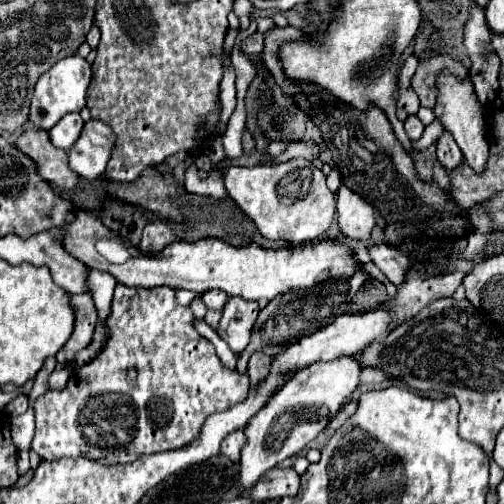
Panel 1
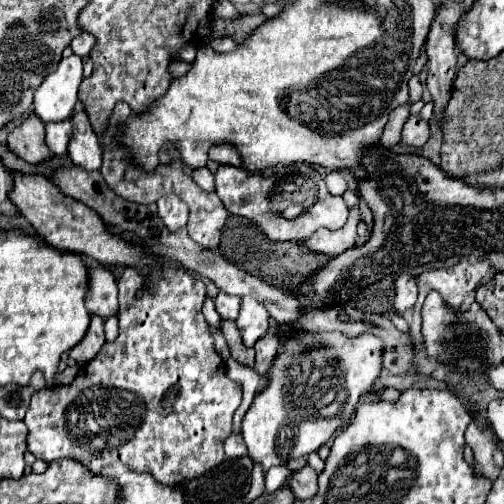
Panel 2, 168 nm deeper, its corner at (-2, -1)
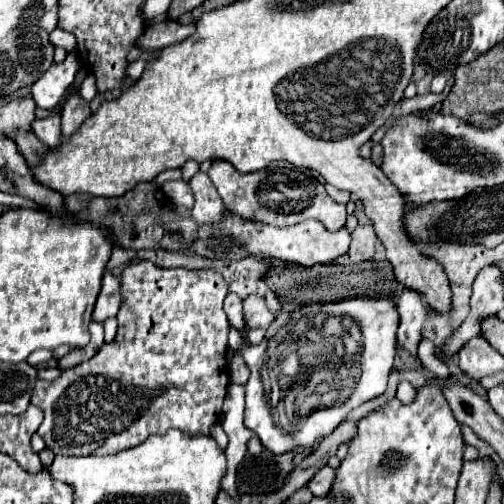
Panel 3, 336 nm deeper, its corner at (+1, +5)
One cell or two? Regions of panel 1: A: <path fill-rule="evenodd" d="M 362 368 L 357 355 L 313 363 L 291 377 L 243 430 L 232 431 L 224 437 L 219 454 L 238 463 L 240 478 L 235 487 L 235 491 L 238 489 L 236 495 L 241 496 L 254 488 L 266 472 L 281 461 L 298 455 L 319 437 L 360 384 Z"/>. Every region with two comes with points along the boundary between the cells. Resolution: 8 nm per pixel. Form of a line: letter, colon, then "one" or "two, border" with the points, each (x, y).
A: two, border (243, 430), (244, 442), (240, 449), (238, 462)

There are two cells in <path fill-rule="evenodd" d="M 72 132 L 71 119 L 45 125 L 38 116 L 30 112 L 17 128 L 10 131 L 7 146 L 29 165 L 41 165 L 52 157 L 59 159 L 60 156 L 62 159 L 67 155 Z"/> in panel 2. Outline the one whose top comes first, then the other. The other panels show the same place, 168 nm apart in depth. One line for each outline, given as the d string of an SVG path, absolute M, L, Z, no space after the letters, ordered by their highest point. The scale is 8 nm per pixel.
M32 112L7 137L10 151L29 165L41 165L52 157L56 158L46 145L44 122Z
M71 119L59 122L50 122L45 125L45 140L48 149L56 158L64 158L67 155L68 143L72 137L73 123Z

